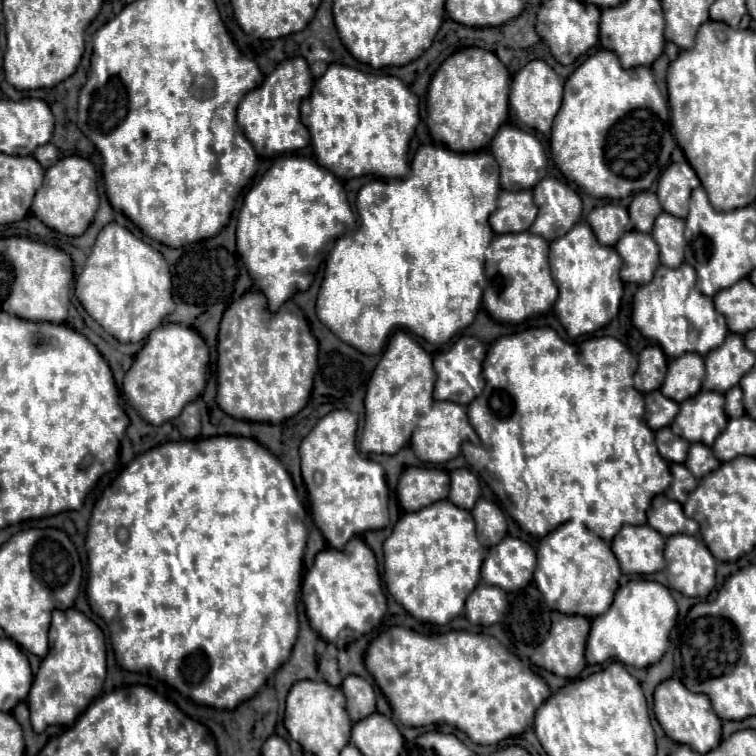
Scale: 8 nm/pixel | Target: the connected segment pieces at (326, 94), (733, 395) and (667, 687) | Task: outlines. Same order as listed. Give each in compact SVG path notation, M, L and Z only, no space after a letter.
M330 64L326 74L314 84L310 96L302 100L300 118L310 130L316 162L330 168L340 180L350 180L366 174L384 178L402 178L408 172L408 142L418 124L418 98L396 76L370 74L344 64Z
M734 386L734 388L730 388L730 392L726 392L726 414L728 414L728 418L744 416L742 388L740 386Z
M668 678L660 682L654 690L654 716L660 722L666 736L678 744L686 744L700 754L710 752L720 742L722 720L712 712L712 704L706 694L690 692L678 678Z

